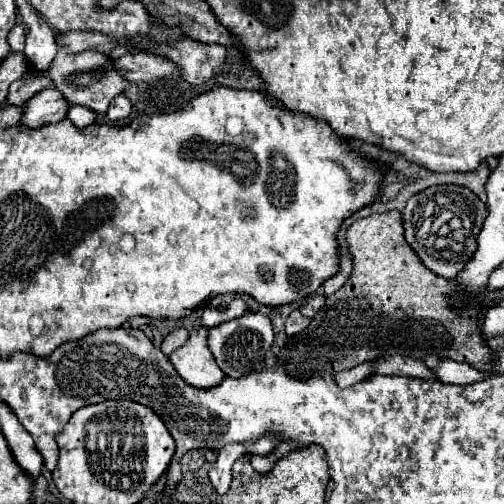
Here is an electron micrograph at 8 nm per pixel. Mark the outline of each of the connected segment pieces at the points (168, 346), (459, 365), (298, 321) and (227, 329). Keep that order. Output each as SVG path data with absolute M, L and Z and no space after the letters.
M176 328L176 330L172 330L164 340L162 340L162 352L168 356L170 352L174 352L176 348L180 348L180 346L184 346L186 344L186 340L188 340L188 330L184 330L184 328Z
M442 360L438 366L432 368L432 372L436 372L436 380L444 384L472 384L490 376L490 372L478 372L466 362L454 362L454 360Z
M294 310L294 312L286 318L284 328L286 328L286 334L288 334L288 336L294 336L294 334L302 332L308 324L310 324L310 318L302 316L302 314L300 314L300 310Z
M246 312L240 318L234 318L230 322L218 324L208 330L208 348L214 354L218 368L230 378L242 378L254 370L258 370L262 366L264 356L270 350L272 342L274 342L272 322L268 316L258 314L258 312Z

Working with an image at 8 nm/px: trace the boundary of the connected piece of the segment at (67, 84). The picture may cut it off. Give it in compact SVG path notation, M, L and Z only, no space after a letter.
M64 48L58 52L56 60L52 62L52 68L46 72L52 80L54 88L62 92L62 96L70 104L78 104L84 108L90 108L96 114L106 114L110 100L124 92L124 86L128 84L122 74L112 66L112 60L100 52L82 52L82 54L68 54Z

